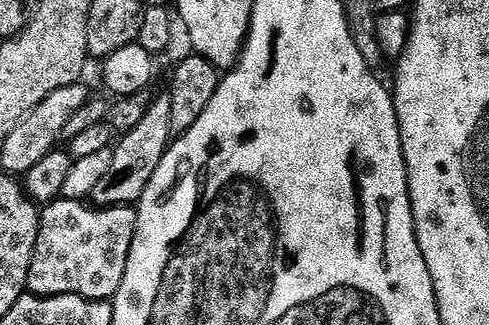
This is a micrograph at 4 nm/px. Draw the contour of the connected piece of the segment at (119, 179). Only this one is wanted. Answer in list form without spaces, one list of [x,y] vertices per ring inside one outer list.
[[[161,98],[146,107],[139,124],[131,132],[122,135],[114,145],[111,168],[99,183],[95,184],[90,194],[90,201],[94,207],[132,205],[140,201],[143,191],[154,175],[159,161],[168,150],[173,133],[170,128],[170,106],[166,99]]]

